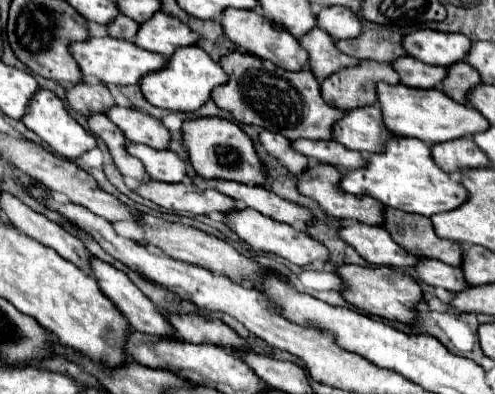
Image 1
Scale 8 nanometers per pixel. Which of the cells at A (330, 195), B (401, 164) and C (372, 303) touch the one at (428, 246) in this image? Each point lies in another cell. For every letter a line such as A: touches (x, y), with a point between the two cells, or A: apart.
A: touches (383, 216)
B: touches (407, 211)
C: apart

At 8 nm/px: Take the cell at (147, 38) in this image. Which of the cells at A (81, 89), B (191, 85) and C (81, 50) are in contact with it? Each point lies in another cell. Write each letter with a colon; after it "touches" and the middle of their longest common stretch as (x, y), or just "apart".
A: apart
B: touches (180, 47)
C: touches (149, 50)

